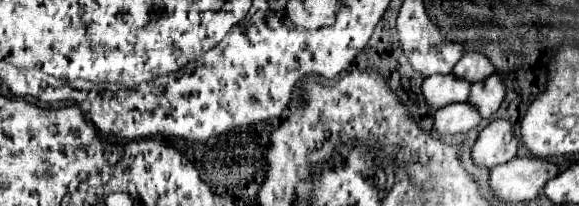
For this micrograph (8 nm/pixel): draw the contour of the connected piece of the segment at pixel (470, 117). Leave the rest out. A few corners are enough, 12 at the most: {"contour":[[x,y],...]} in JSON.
{"contour":[[461,102],[437,110],[433,130],[455,136],[477,128],[481,116]]}

